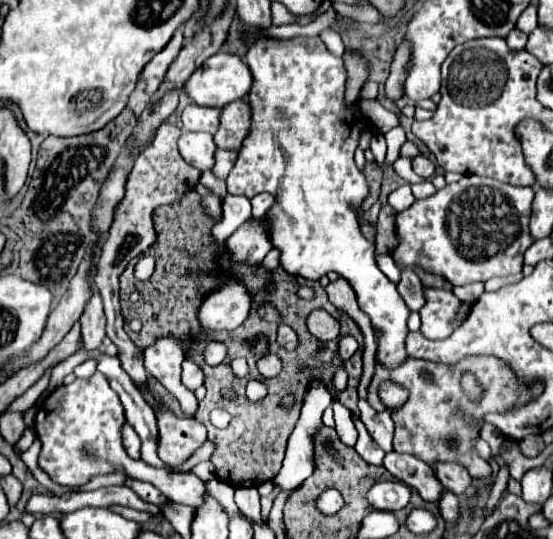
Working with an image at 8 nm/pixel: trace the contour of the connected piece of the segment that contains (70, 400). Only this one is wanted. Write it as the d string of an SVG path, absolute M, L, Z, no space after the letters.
M95 372L87 380L75 380L69 386L57 388L51 392L39 406L35 414L35 430L41 440L39 468L49 474L55 484L61 486L83 486L97 474L109 474L115 470L125 472L129 478L143 480L161 490L167 498L199 506L203 502L203 482L193 474L179 474L153 468L143 460L133 460L127 456L121 440L121 428L125 424L123 406L119 396L111 390L107 378L101 372Z

